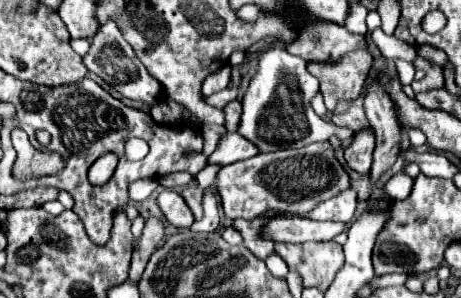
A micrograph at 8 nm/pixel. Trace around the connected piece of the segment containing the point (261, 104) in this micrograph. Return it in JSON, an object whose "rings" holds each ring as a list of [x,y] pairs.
{"rings":[[[266,49],[258,55],[258,71],[252,77],[246,95],[242,99],[244,111],[238,133],[258,145],[262,153],[306,147],[314,141],[328,141],[332,135],[340,139],[350,139],[354,131],[336,127],[320,119],[310,101],[318,93],[318,79],[306,71],[306,61],[302,57],[290,55],[286,49]]]}

